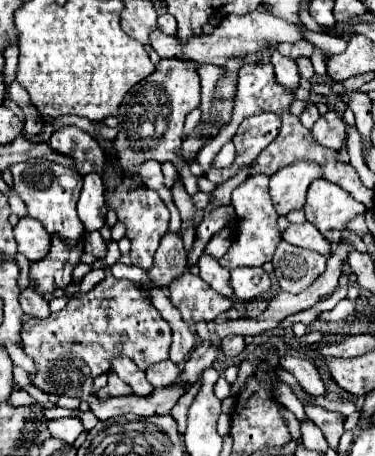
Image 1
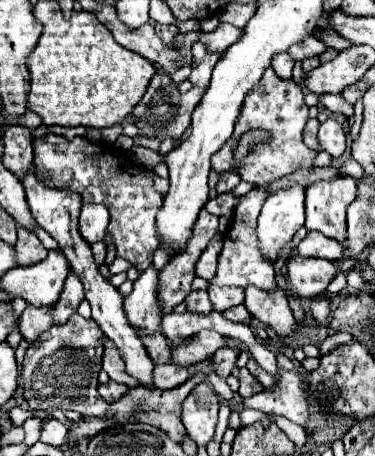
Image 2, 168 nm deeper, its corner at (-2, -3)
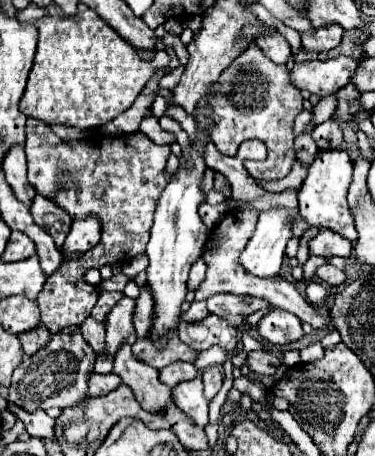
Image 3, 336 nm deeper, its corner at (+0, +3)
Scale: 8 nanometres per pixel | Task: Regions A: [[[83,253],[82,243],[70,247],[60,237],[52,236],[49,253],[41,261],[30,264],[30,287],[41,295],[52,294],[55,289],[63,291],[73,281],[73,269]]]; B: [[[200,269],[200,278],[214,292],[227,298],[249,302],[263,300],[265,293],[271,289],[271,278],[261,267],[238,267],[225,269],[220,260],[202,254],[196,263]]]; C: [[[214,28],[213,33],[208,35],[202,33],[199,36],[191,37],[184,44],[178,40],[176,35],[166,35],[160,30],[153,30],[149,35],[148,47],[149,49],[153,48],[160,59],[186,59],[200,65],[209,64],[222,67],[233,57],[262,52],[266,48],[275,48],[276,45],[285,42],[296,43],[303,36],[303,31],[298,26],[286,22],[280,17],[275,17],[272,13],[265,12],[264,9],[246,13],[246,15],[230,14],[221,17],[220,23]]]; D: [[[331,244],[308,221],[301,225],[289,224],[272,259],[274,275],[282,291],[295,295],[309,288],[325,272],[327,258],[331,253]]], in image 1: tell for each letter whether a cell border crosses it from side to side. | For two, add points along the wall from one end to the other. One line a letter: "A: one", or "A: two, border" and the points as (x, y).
A: one
B: two, border (230, 270), (229, 284), (234, 298)
C: one
D: two, border (282, 240), (320, 252), (326, 258)

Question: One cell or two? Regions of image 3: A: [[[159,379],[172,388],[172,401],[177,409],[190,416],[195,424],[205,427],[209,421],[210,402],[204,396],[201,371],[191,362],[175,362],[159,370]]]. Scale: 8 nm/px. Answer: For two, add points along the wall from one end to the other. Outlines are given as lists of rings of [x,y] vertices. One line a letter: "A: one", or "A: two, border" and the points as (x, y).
A: two, border (200, 376), (192, 380), (182, 381), (172, 389)

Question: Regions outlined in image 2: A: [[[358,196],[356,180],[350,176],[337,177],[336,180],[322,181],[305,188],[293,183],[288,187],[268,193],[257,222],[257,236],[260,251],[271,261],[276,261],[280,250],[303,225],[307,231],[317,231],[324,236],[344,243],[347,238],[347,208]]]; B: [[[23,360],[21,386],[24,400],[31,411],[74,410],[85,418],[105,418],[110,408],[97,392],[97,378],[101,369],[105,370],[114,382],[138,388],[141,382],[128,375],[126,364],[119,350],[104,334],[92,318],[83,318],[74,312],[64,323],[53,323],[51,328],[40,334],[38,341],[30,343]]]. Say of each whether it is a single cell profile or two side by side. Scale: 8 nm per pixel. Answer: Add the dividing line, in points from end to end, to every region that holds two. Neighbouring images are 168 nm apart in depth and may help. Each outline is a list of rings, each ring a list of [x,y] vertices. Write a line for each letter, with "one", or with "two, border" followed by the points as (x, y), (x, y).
A: two, border (306, 188), (303, 202), (304, 224)
B: two, border (104, 337), (101, 358), (102, 368)

